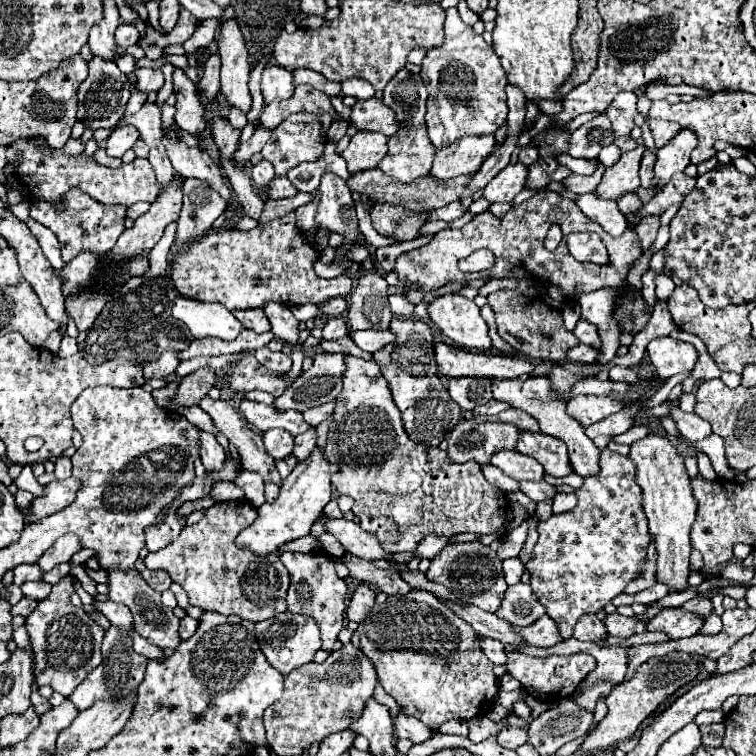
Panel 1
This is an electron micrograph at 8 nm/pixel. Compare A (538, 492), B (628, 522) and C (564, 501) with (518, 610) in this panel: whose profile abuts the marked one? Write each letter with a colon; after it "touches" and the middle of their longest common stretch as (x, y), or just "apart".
A: apart
B: touches (537, 598)
C: apart

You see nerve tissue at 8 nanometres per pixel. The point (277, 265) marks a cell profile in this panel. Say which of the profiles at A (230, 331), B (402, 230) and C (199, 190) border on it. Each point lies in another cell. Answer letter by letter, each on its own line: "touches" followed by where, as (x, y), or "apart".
A: touches (207, 301)
B: apart
C: touches (193, 240)

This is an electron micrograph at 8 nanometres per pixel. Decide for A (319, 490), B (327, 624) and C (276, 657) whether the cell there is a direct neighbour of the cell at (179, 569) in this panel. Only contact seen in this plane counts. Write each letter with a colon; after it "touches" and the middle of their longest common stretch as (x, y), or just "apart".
A: touches (246, 546)
B: touches (289, 579)
C: touches (271, 616)

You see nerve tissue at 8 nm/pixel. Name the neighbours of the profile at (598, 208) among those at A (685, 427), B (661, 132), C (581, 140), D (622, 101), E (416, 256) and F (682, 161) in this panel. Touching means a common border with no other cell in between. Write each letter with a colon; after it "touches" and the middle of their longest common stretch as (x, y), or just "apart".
A: apart
B: apart
C: apart
D: apart
E: touches (597, 222)
F: apart

